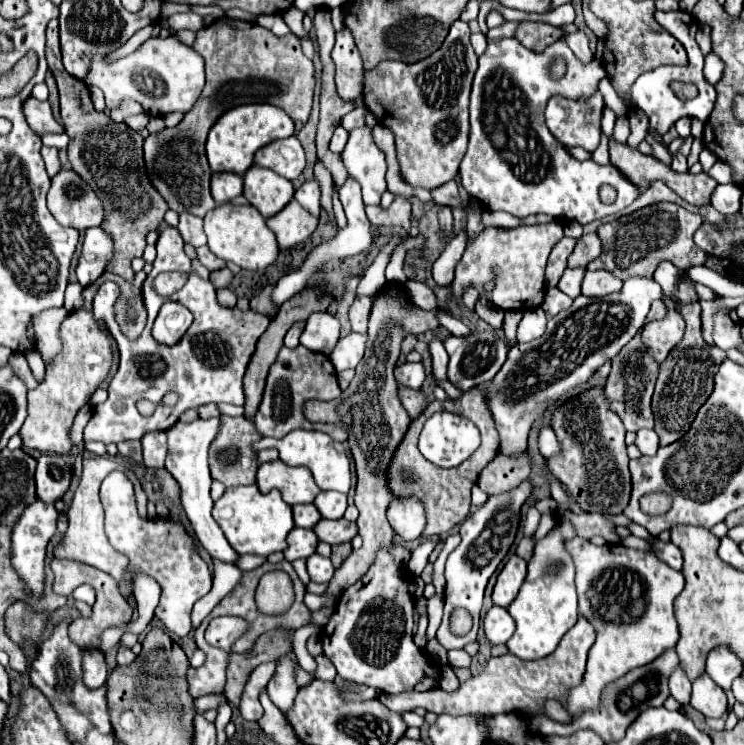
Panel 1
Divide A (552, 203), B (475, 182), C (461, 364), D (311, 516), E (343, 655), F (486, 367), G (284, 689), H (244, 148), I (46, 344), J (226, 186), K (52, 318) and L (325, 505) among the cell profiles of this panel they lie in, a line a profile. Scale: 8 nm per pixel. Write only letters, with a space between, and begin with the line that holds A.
A B
C F
D
E
G
H
I K
J
L

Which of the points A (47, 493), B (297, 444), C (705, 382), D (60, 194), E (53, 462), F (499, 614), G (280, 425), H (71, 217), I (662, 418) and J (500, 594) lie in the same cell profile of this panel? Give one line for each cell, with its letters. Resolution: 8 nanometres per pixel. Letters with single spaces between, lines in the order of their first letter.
A E
B
C I
D H
F
G
J

